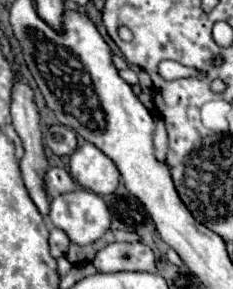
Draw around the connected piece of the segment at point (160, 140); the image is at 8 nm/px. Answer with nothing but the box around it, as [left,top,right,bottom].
[154,115,168,161]

